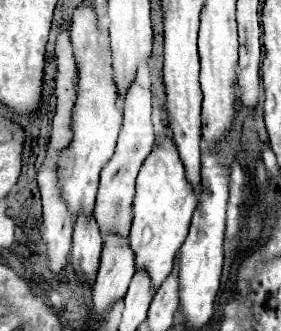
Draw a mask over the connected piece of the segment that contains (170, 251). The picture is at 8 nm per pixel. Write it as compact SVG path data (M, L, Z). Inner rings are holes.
M166 129L166 141L156 141L152 153L146 157L138 181L136 181L136 201L134 219L130 229L130 245L136 253L136 267L146 267L152 279L152 289L156 291L162 281L172 271L172 261L180 245L184 243L190 227L192 213L196 209L198 195L194 193L190 181L186 179L184 163L180 161L178 149Z

